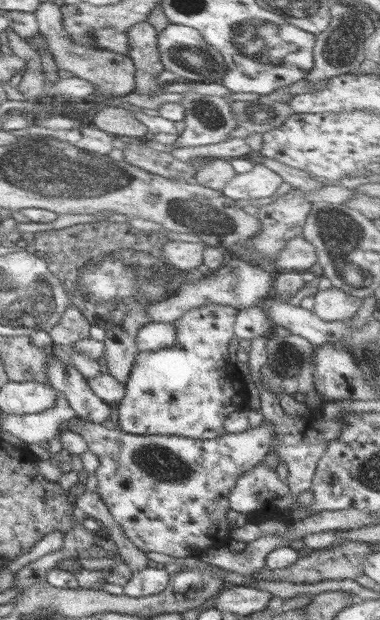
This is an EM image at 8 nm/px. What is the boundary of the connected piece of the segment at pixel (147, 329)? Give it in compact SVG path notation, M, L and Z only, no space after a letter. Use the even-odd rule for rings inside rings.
M153 321L141 326L134 340L137 350L146 353L157 349L169 349L173 342L175 342L173 323Z

